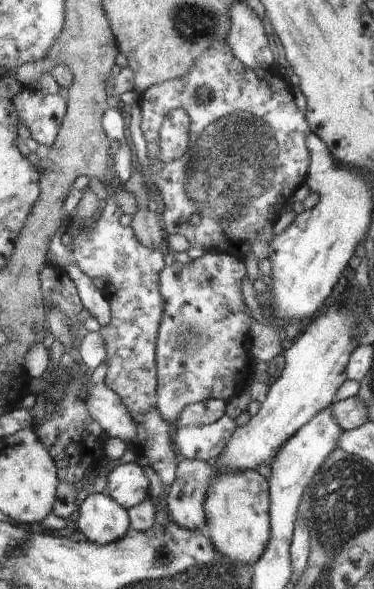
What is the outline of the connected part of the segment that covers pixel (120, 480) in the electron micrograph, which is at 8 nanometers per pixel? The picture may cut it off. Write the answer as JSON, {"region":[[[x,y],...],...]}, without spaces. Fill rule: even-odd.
{"region":[[[137,462],[121,464],[107,474],[106,493],[128,510],[151,498],[151,479],[146,469]]]}

